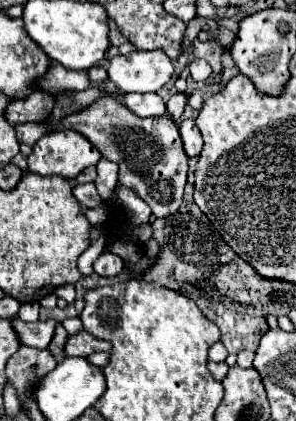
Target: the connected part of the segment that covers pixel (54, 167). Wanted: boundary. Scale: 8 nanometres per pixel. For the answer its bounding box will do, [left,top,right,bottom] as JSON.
[28,129,100,179]

